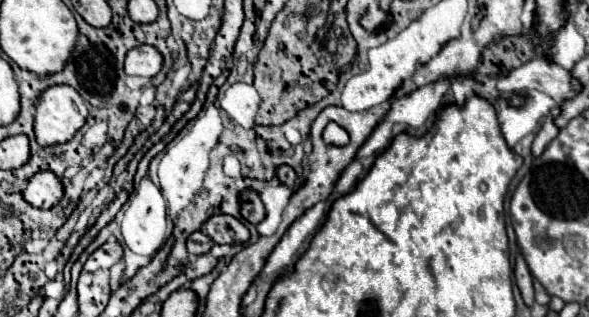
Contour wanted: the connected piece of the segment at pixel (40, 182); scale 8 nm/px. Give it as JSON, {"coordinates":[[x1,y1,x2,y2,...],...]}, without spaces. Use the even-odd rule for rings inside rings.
{"coordinates":[[39,172,29,180,23,198,35,208,53,208,63,198,63,184,53,172]]}

